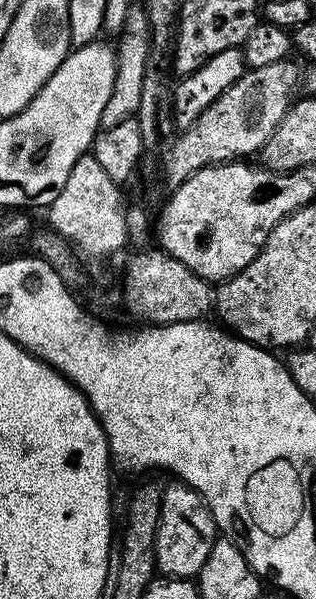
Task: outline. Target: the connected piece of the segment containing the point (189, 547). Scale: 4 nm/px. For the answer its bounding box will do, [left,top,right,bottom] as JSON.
[156,483,219,578]

